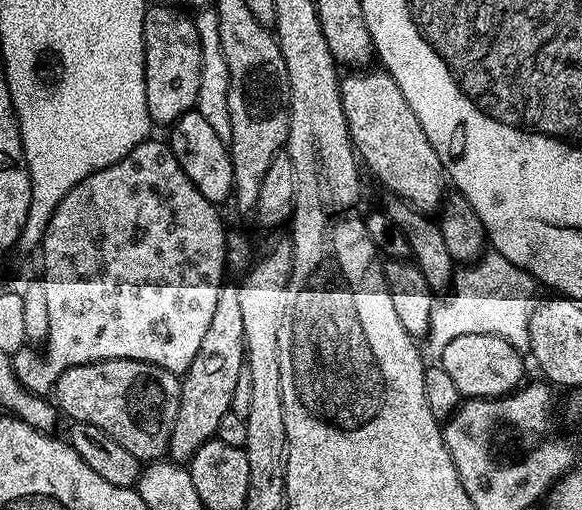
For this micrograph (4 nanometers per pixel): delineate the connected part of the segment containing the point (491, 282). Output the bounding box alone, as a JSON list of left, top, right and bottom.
[426,253,538,356]

